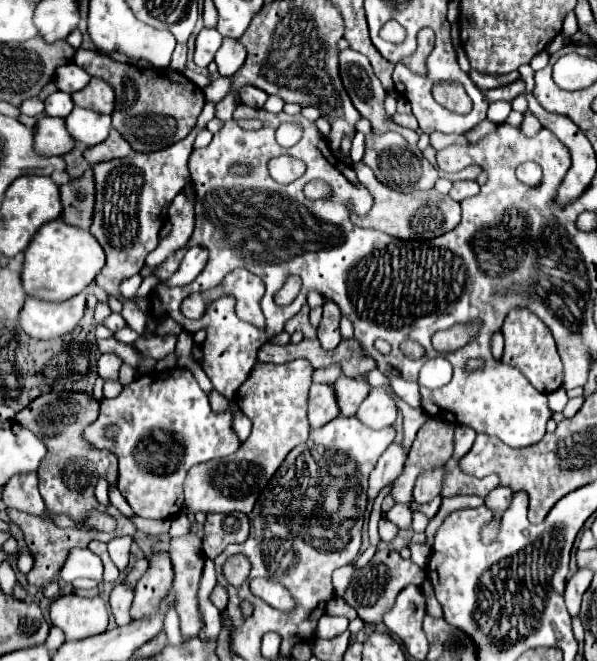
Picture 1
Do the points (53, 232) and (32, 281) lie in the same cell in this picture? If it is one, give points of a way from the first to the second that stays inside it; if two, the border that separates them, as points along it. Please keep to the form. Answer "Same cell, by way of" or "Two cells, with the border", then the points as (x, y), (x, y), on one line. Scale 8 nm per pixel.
Same cell, by way of (35, 259)

